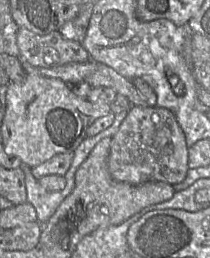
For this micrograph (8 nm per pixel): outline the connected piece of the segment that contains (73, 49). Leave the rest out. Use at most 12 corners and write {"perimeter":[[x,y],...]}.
{"perimeter":[[18,28],[20,61],[51,68],[91,60],[58,31]]}

